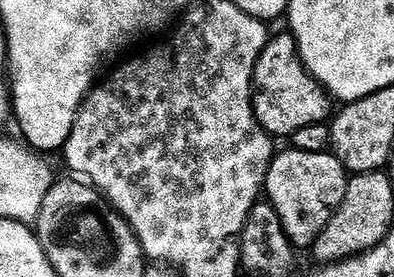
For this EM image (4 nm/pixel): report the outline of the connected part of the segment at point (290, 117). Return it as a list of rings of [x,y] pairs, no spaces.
[[[292,34],[277,35],[266,42],[263,53],[257,62],[257,68],[253,70],[253,113],[257,117],[259,124],[266,133],[274,137],[291,137],[299,129],[307,129],[307,125],[324,123],[330,118],[329,103],[331,96],[321,82],[309,72],[301,59],[300,49]]]

